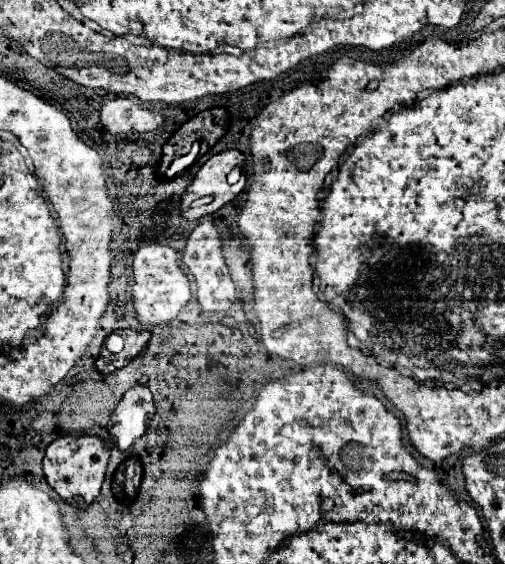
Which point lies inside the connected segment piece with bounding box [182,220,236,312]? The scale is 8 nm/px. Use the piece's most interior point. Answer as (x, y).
(202, 255)

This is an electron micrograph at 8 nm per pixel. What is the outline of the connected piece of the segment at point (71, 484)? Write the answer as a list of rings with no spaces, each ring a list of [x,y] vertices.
[[[60,436],[46,450],[44,478],[64,502],[72,504],[74,496],[82,496],[84,502],[90,504],[100,494],[108,458],[110,458],[110,450],[104,446],[104,440],[98,436],[80,436],[80,438]]]

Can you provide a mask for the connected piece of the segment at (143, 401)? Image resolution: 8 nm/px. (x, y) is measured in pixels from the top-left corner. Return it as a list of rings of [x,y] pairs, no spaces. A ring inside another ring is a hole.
[[[138,384],[124,394],[108,422],[108,432],[114,436],[118,450],[128,450],[146,432],[154,410],[154,400],[146,386]]]

